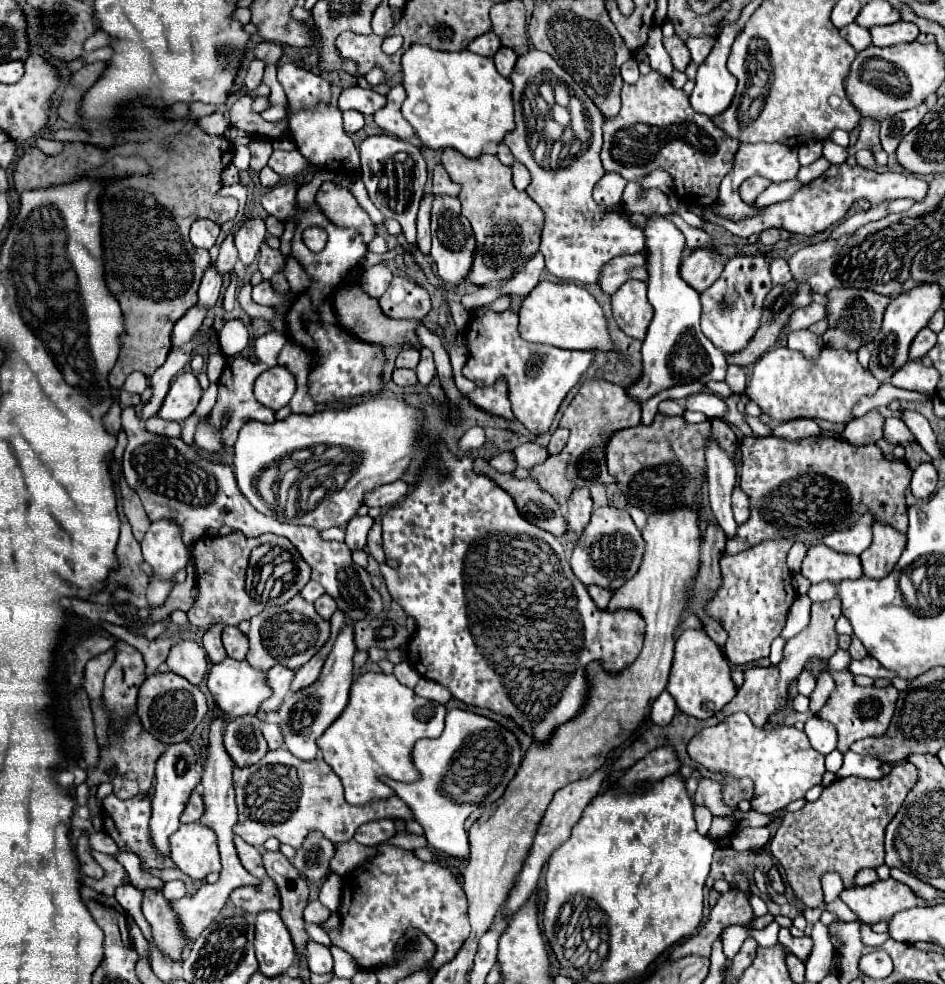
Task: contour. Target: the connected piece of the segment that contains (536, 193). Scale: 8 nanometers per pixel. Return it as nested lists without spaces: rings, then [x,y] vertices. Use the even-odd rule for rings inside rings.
[[[530,47],[524,55],[518,57],[518,63],[510,75],[510,81],[514,85],[512,97],[514,97],[514,109],[516,109],[516,131],[508,133],[504,137],[504,143],[510,147],[514,159],[528,167],[532,181],[526,187],[526,193],[546,213],[546,225],[544,225],[542,243],[540,243],[540,251],[546,259],[546,269],[560,281],[596,283],[600,275],[600,265],[608,263],[610,259],[618,255],[632,255],[644,249],[644,233],[638,225],[632,223],[630,213],[622,209],[622,205],[604,207],[592,199],[592,189],[596,181],[606,173],[600,161],[604,115],[592,103],[592,99],[584,95],[582,89],[578,93],[578,85],[574,83],[574,79],[564,69],[560,69],[560,65],[548,53],[538,51],[534,47]],[[542,73],[552,73],[556,79],[570,85],[576,91],[576,95],[580,95],[580,99],[584,101],[584,107],[590,113],[592,137],[590,137],[588,149],[582,155],[578,155],[568,167],[546,165],[534,157],[534,151],[538,149],[538,143],[540,143],[540,127],[538,127],[540,117],[536,117],[540,113],[538,109],[532,107],[532,99],[528,97],[528,85],[532,83],[534,77],[540,77]],[[524,115],[526,115],[526,123],[524,123]]]

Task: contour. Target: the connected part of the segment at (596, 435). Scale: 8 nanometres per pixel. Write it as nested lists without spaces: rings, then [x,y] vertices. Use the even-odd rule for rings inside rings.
[[[588,379],[578,389],[578,395],[572,399],[568,409],[559,421],[559,426],[570,429],[570,441],[564,451],[556,457],[548,457],[542,465],[532,471],[516,469],[516,477],[532,477],[548,491],[560,505],[568,501],[568,493],[574,487],[592,487],[596,483],[610,483],[610,475],[604,463],[604,449],[610,435],[624,427],[634,427],[640,423],[640,405],[628,397],[628,393],[604,379]]]

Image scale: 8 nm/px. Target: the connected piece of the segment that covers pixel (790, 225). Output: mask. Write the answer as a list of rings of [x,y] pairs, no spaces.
[[[842,163],[842,165],[832,165],[822,177],[810,181],[808,185],[802,185],[790,199],[774,203],[752,217],[742,217],[738,221],[730,221],[712,211],[706,211],[704,221],[722,225],[732,235],[738,235],[738,237],[750,237],[752,233],[762,233],[764,229],[772,229],[772,227],[812,237],[816,233],[826,231],[828,227],[836,225],[838,221],[842,221],[848,215],[852,203],[858,199],[868,199],[872,205],[878,205],[882,201],[892,201],[896,197],[912,197],[912,199],[920,201],[924,197],[924,193],[928,192],[929,186],[926,184],[926,181],[908,177],[904,173],[892,173],[892,171],[890,173],[874,173],[874,171],[862,169],[860,165],[850,167],[850,165]]]

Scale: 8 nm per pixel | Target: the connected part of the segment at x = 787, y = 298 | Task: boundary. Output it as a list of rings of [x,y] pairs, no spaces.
[[[792,279],[790,283],[776,285],[764,301],[760,331],[756,333],[752,343],[748,343],[746,351],[740,351],[740,355],[730,355],[728,363],[740,365],[740,367],[756,363],[756,359],[760,359],[768,349],[776,345],[790,315],[796,309],[812,303],[812,293],[814,291],[806,281]]]

